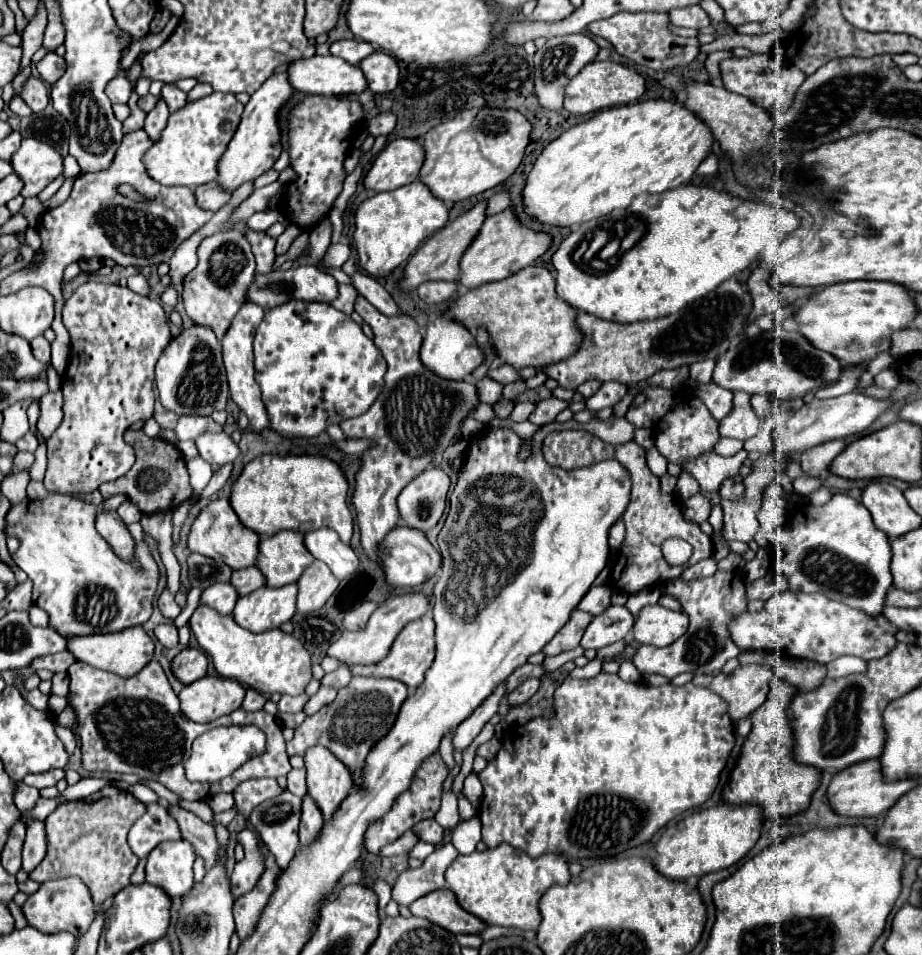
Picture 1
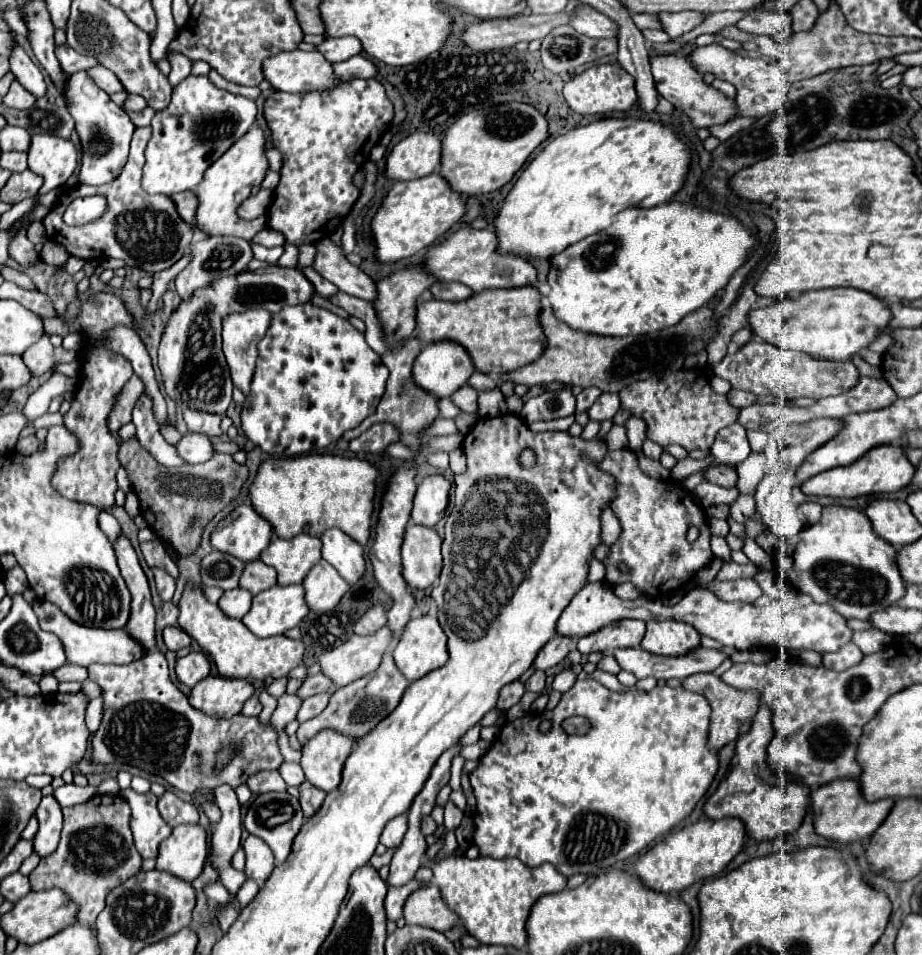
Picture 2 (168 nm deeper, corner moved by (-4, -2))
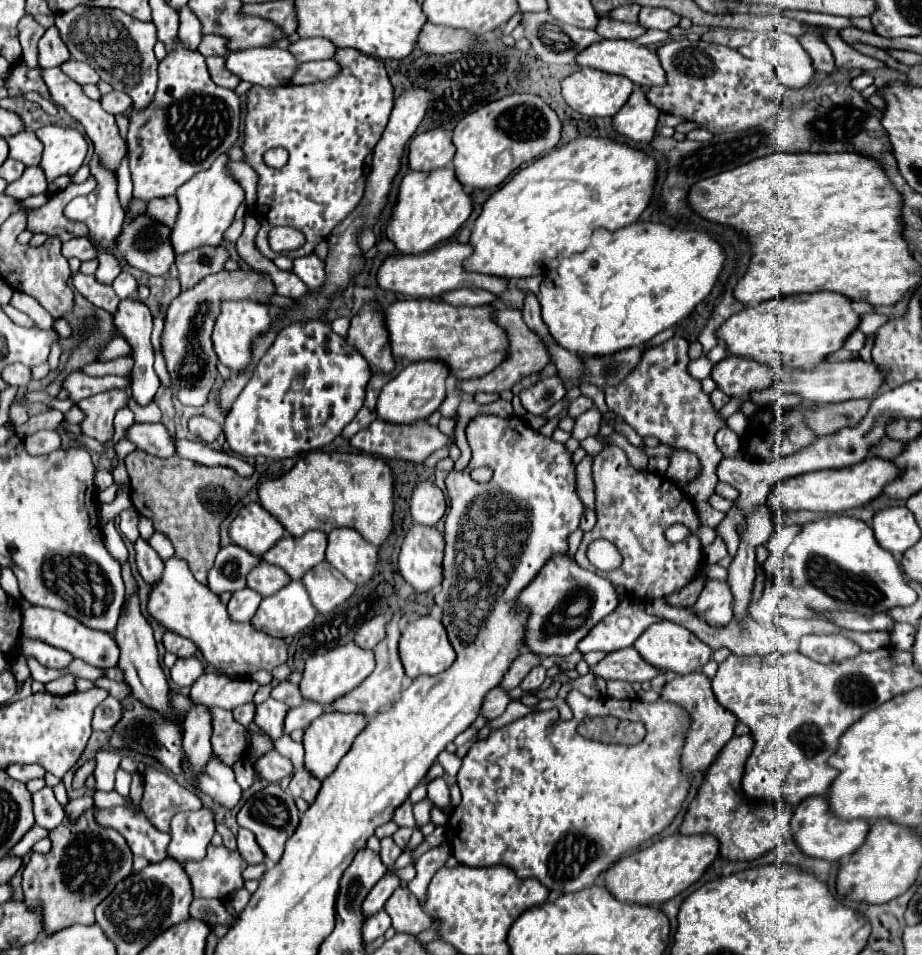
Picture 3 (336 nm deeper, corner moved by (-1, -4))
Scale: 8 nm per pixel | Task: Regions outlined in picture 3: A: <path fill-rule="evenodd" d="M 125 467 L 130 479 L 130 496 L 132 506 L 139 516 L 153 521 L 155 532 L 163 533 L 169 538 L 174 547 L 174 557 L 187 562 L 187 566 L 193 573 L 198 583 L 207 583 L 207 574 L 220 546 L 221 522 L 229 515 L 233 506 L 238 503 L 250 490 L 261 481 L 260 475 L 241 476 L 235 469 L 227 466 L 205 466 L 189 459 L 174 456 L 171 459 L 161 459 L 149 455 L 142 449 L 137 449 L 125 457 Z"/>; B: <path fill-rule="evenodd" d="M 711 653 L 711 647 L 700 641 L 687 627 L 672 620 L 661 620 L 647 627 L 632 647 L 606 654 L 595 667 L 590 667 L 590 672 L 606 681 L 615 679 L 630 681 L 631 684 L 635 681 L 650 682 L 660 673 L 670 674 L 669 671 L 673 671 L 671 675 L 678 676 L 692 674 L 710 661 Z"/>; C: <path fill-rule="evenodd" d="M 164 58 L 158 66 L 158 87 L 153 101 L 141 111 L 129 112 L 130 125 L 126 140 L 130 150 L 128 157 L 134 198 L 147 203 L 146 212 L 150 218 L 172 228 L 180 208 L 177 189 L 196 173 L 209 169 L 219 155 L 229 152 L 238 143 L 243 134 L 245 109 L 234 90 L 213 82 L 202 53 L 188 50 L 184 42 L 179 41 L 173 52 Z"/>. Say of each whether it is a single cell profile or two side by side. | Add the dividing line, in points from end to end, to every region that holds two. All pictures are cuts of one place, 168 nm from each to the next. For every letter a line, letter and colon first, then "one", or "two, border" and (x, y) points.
A: one
B: two, border (632, 647), (647, 662), (665, 672)
C: two, border (175, 195), (156, 197), (148, 204)

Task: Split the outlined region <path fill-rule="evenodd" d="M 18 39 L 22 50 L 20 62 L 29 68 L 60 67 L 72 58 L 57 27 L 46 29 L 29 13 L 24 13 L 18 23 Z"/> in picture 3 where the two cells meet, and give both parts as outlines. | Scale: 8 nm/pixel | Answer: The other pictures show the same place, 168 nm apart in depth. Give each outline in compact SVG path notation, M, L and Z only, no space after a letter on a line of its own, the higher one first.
M24 13L18 23L18 39L21 44L21 63L29 68L38 67L38 44L46 28L33 19L33 15Z
M57 27L46 29L38 44L38 67L40 69L60 67L62 63L66 63L66 60L71 58Z

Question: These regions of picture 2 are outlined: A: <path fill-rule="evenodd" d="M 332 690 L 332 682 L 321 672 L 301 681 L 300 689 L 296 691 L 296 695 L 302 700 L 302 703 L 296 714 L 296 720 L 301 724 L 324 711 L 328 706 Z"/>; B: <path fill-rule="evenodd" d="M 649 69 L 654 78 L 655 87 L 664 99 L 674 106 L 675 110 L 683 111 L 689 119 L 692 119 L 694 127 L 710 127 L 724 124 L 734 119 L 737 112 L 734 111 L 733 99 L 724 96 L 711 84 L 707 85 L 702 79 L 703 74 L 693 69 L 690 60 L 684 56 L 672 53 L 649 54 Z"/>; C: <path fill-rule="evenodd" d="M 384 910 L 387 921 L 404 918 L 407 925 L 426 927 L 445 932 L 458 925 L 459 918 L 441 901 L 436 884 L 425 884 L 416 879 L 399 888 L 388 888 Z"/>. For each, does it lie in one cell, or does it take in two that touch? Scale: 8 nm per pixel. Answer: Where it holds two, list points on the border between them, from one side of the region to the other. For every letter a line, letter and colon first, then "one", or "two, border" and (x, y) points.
A: two, border (331, 691), (325, 690), (311, 694), (302, 700)
B: one
C: two, border (425, 885), (416, 888), (404, 899), (402, 907), (403, 916)

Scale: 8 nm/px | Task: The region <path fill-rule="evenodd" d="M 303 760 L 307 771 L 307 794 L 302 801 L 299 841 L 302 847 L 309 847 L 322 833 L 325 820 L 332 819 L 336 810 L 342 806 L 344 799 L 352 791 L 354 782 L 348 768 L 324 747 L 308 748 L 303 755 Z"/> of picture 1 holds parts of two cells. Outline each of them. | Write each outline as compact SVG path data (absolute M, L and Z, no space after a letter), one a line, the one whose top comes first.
M317 746L303 755L307 771L307 795L316 802L322 818L329 820L352 791L351 773L328 749Z
M307 794L302 801L302 815L299 825L299 841L302 847L309 847L315 843L318 836L322 833L325 820L316 802Z

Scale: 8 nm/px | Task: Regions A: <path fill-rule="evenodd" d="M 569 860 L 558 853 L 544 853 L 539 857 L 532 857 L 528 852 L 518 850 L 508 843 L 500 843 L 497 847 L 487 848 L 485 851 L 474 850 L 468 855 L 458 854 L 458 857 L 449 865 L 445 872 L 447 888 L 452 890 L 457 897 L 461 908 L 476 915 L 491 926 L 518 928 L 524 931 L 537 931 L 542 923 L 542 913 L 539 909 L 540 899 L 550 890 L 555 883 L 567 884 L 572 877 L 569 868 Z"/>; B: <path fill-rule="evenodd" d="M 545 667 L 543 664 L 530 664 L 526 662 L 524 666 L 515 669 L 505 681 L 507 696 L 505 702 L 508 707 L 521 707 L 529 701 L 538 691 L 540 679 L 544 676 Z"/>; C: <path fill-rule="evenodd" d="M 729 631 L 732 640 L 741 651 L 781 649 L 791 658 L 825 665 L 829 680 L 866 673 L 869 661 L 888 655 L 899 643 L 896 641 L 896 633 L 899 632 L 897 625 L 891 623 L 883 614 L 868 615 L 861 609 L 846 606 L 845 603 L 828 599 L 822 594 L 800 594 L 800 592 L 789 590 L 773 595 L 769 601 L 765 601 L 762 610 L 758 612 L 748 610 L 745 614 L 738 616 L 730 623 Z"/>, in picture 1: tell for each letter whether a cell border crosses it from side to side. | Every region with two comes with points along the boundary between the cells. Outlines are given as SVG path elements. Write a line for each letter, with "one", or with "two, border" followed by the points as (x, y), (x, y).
A: one
B: two, border (539, 680), (534, 677), (525, 678), (507, 694)
C: two, border (867, 662), (863, 658), (841, 654), (825, 666)

